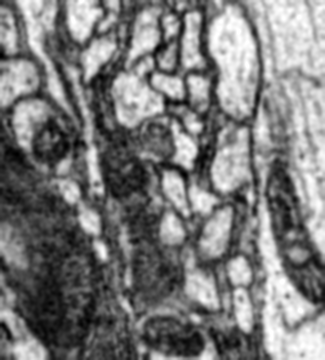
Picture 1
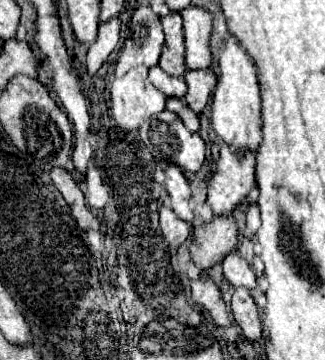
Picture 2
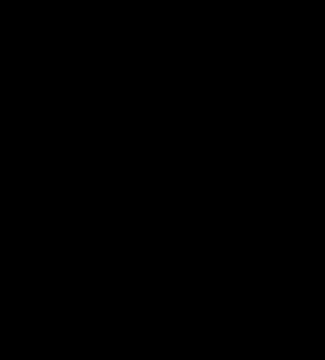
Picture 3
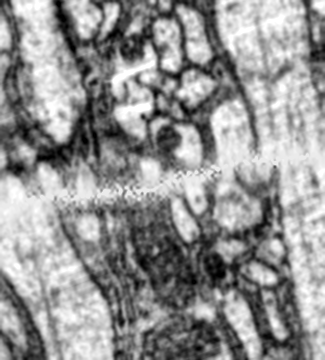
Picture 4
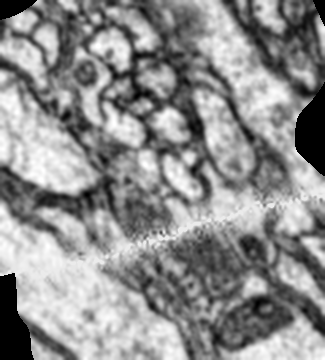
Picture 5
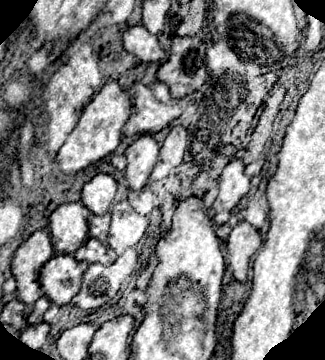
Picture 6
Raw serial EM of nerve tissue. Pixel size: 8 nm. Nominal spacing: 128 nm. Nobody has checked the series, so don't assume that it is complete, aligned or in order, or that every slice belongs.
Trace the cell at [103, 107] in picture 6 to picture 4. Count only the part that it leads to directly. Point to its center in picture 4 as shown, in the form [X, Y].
[231, 124]

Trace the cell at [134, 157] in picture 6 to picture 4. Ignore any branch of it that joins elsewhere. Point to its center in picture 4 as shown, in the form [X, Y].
[197, 196]

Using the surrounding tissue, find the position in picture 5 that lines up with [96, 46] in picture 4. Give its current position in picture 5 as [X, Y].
[48, 82]

